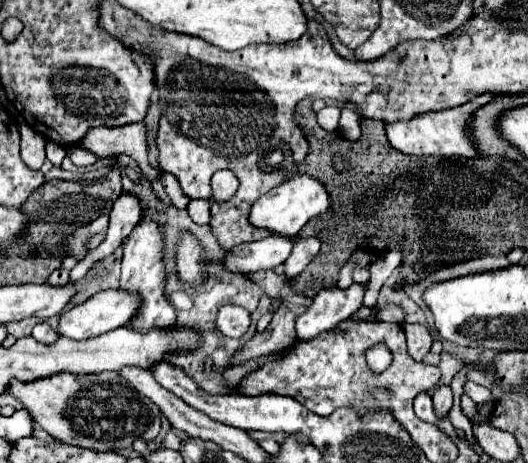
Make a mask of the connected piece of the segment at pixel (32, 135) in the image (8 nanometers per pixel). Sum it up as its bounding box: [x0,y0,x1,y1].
[20,123,46,169]

